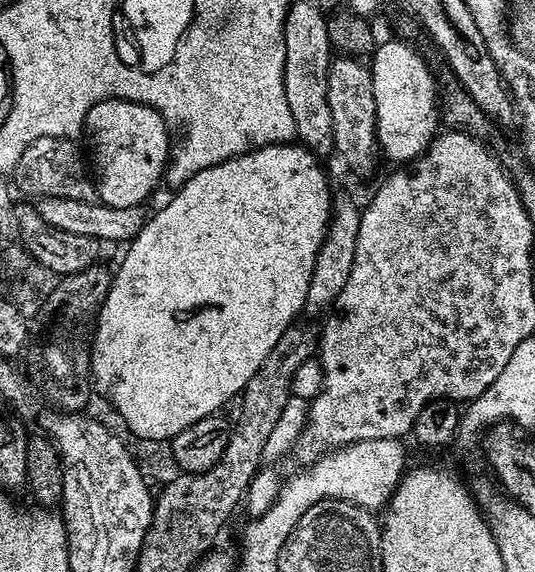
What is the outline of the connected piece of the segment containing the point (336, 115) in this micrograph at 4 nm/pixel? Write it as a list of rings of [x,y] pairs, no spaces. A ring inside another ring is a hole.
[[[341,54],[329,65],[327,78],[327,106],[331,108],[331,126],[333,127],[333,146],[336,155],[345,159],[345,164],[357,176],[369,176],[377,168],[379,145],[377,130],[379,117],[375,110],[373,93],[373,73],[370,65],[361,58]]]

